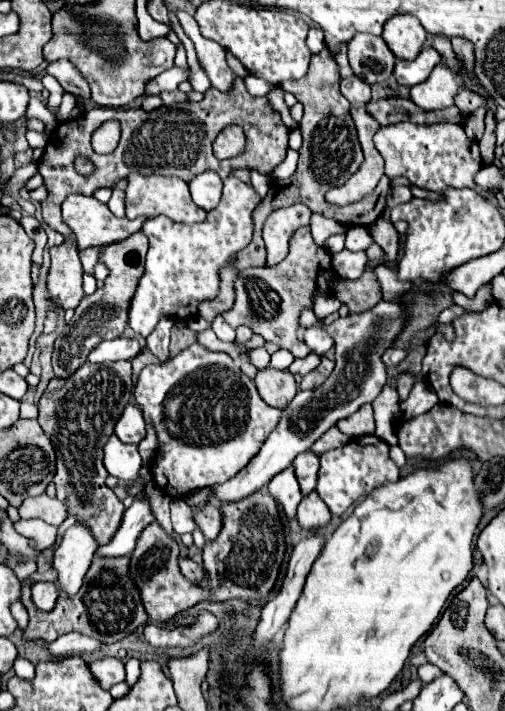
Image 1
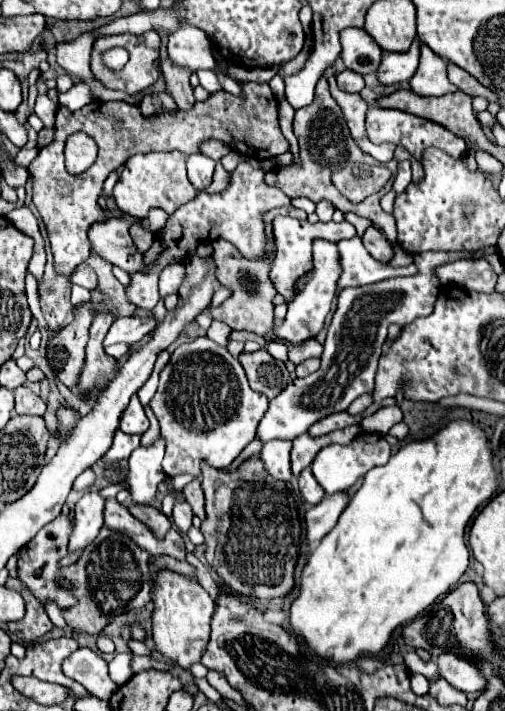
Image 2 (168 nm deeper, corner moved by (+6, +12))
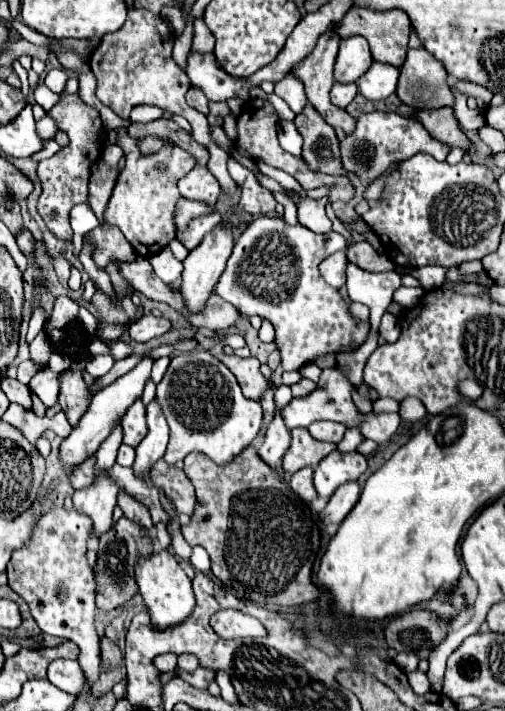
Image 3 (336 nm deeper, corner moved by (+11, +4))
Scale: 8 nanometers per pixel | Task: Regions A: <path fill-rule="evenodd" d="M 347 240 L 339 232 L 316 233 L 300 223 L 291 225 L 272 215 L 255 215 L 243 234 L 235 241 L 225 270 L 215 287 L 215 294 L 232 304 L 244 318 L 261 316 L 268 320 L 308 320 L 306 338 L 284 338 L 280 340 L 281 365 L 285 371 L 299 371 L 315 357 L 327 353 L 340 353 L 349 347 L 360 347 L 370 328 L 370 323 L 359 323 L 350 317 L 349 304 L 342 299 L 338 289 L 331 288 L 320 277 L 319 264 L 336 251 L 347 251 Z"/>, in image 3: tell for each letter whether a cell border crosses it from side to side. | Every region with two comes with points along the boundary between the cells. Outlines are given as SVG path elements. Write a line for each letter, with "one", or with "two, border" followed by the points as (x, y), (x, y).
A: one

